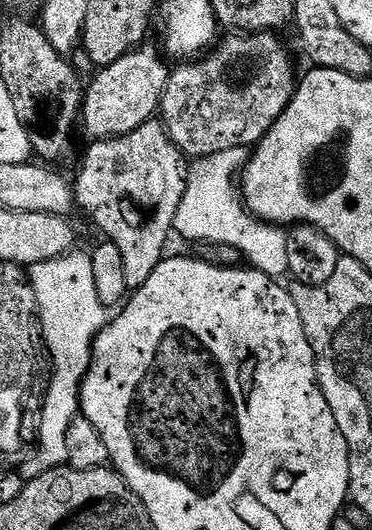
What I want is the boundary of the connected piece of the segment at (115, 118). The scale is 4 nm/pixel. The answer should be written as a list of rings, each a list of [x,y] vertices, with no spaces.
[[[146,42],[123,54],[119,62],[100,69],[90,84],[88,81],[83,92],[79,124],[83,132],[85,128],[90,141],[126,136],[158,115],[171,68],[161,61],[162,53],[157,53],[151,44]]]

